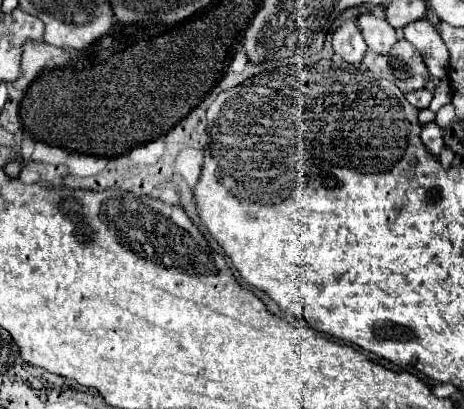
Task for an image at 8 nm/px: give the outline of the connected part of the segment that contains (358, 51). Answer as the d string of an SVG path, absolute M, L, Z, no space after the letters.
M343 21L337 31L333 33L333 51L337 57L341 57L347 63L361 63L367 45L363 41L363 35L357 27L357 21Z

